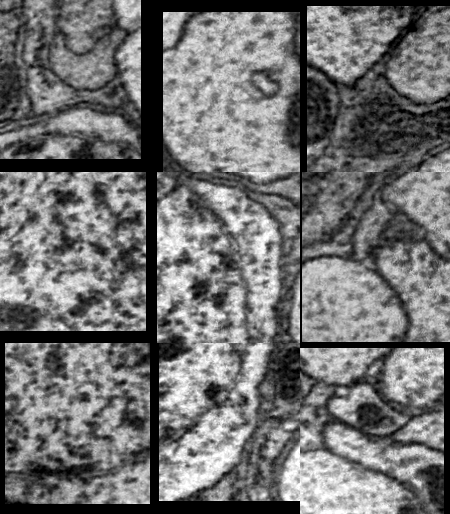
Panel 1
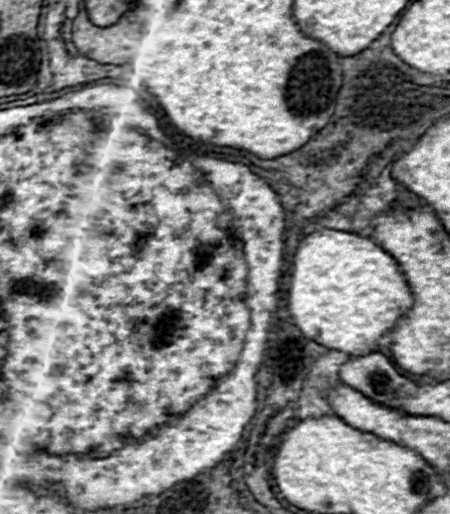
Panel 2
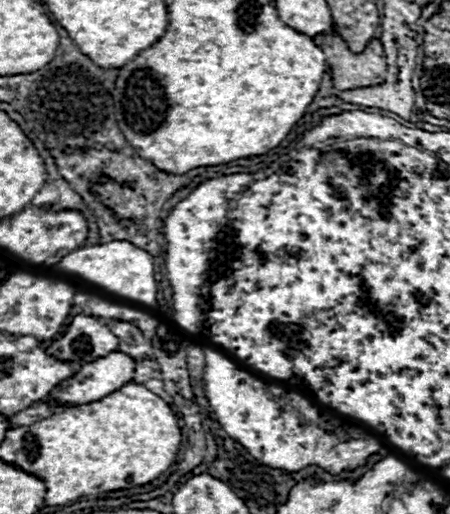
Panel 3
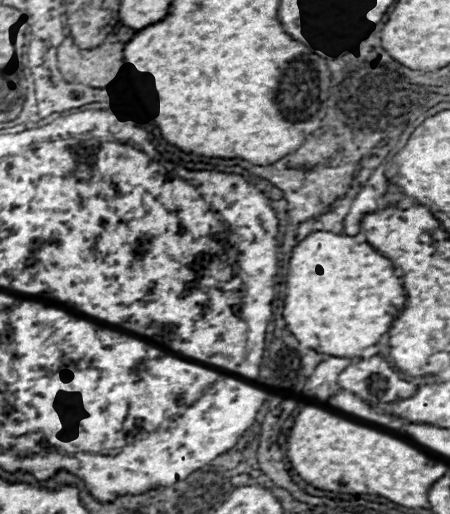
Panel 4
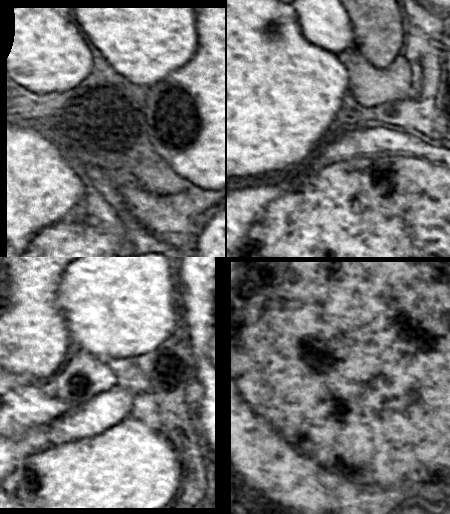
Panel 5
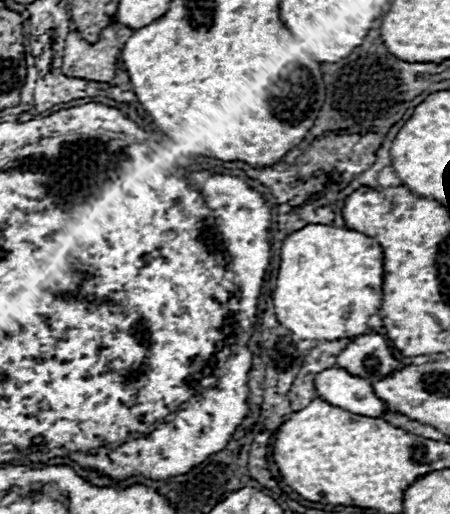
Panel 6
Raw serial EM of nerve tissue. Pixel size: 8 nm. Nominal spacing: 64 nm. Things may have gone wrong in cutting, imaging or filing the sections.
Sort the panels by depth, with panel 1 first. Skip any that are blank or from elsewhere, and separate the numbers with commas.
1, 2, 4, 5, 3, 6

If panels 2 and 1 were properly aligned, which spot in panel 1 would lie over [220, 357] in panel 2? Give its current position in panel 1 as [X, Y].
[221, 370]

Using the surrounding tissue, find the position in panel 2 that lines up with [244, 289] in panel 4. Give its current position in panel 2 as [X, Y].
[246, 279]

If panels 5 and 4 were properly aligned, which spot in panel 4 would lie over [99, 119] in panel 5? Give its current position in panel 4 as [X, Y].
[374, 96]

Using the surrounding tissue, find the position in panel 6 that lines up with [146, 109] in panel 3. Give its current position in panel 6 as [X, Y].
[292, 100]

